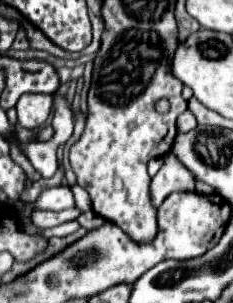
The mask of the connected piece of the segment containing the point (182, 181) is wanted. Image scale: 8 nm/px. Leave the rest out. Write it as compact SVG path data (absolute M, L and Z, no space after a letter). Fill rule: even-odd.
M169 152L163 156L161 170L151 180L153 204L159 206L171 192L177 190L195 190L195 178L183 164L179 164L177 156Z

